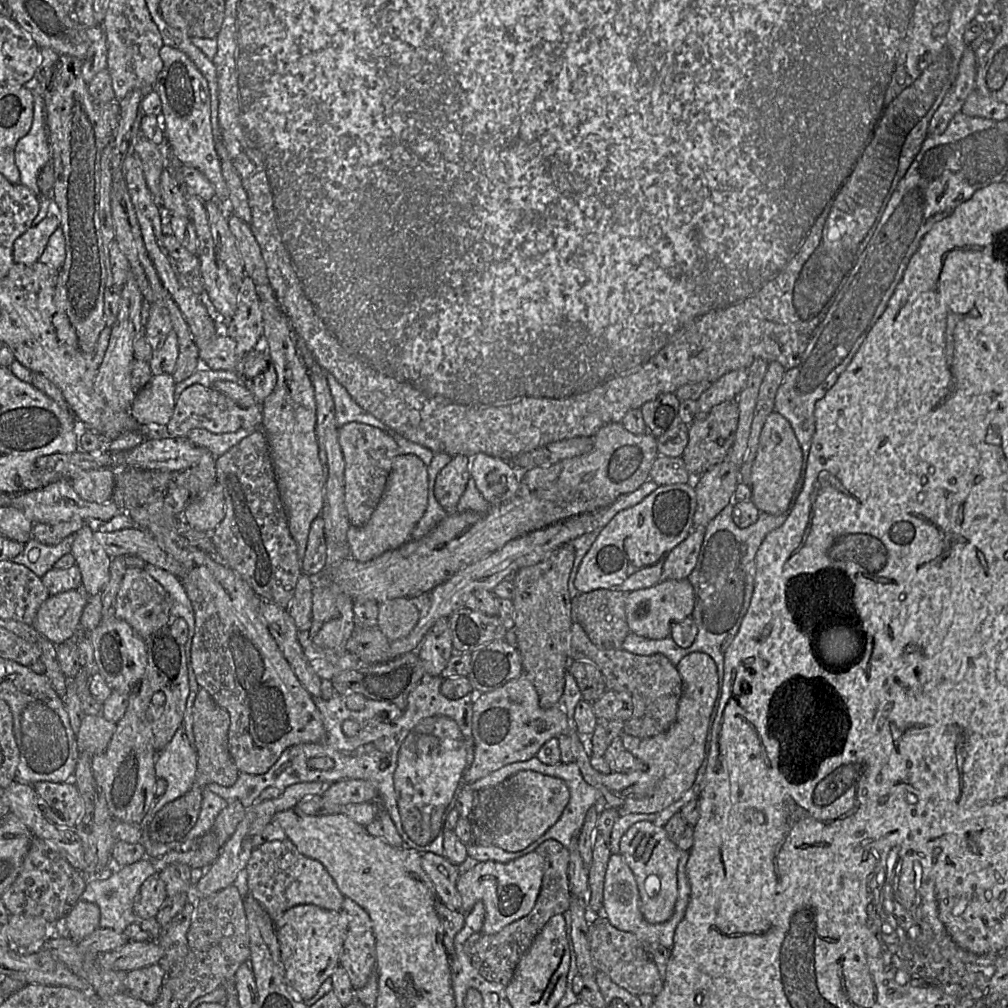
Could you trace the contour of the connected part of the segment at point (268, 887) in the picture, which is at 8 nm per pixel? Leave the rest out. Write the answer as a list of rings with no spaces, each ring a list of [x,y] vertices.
[[[290,840],[272,841],[253,850],[244,870],[249,893],[277,919],[292,907],[315,905],[332,911],[342,909],[345,899],[325,867],[317,860],[302,855]]]

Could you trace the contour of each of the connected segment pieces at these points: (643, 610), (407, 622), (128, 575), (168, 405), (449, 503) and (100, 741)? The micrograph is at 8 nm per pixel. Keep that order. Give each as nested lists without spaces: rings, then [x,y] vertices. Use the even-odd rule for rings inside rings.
[[[661,580],[658,584],[627,594],[625,601],[626,620],[631,633],[652,640],[670,637],[671,627],[689,618],[695,605],[692,584],[687,580]]]
[[[396,598],[380,604],[377,626],[390,642],[395,642],[407,637],[421,617],[409,598]]]
[[[128,567],[115,600],[114,615],[126,621],[134,631],[146,639],[164,626],[170,618],[171,597],[164,587],[152,578],[143,567]]]
[[[172,374],[153,375],[135,396],[129,412],[142,427],[165,427],[170,421],[177,398]]]
[[[453,456],[436,477],[433,493],[448,514],[455,512],[457,503],[466,490],[470,479],[469,460],[470,456]]]
[[[101,714],[84,716],[75,734],[79,751],[88,753],[92,757],[102,753],[108,746],[116,727],[116,723],[106,720]]]

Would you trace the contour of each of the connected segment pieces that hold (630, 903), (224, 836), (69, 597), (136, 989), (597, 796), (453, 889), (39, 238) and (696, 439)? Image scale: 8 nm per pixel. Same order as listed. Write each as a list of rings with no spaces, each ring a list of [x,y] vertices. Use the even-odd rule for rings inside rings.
[[[681,850],[678,865],[678,898],[672,917],[663,923],[647,922],[641,912],[641,899],[634,873],[620,854],[611,854],[605,875],[603,891],[603,912],[610,923],[619,930],[635,934],[645,944],[660,943],[671,950],[678,923],[682,920],[690,899],[691,888],[686,874],[686,864],[690,851]]]
[[[241,801],[229,802],[226,809],[216,817],[210,831],[199,839],[198,845],[188,852],[170,851],[161,856],[149,858],[156,872],[171,864],[186,864],[193,868],[208,868],[218,858],[221,848],[236,831],[244,819],[247,808]]]
[[[81,589],[51,595],[40,606],[32,625],[48,641],[59,646],[79,632],[87,602]]]
[[[157,964],[128,971],[124,993],[152,1004],[157,1000],[166,978],[166,972]]]
[[[533,757],[530,760],[523,761],[523,762],[516,762],[509,765],[506,765],[489,775],[485,776],[484,778],[470,784],[470,788],[474,792],[479,792],[488,787],[494,787],[502,783],[504,780],[509,778],[510,776],[520,772],[520,771],[529,771],[529,772],[536,772],[543,775],[553,776],[556,778],[562,779],[565,784],[567,785],[569,792],[570,792],[570,799],[568,804],[566,805],[563,813],[561,814],[558,821],[549,828],[539,839],[541,839],[541,843],[547,839],[554,839],[560,842],[564,847],[569,850],[569,846],[571,840],[574,837],[577,837],[583,824],[585,821],[586,814],[588,810],[595,806],[597,803],[602,803],[604,801],[602,793],[589,785],[583,778],[581,771],[576,763],[558,763],[556,765],[546,765],[543,764],[540,760],[536,757]]]
[[[431,852],[421,855],[421,863],[434,885],[438,900],[452,910],[461,910],[462,897],[456,886],[460,876],[458,866]]]
[[[47,216],[35,226],[31,226],[19,236],[13,244],[13,260],[15,264],[32,264],[38,262],[45,250],[49,237],[59,227],[59,217]]]
[[[736,400],[715,406],[706,415],[699,416],[688,427],[688,443],[681,456],[686,470],[692,478],[698,478],[724,460],[734,442],[739,419]]]

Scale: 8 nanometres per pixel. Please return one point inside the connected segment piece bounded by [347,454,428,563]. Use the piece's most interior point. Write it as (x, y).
(404, 501)

